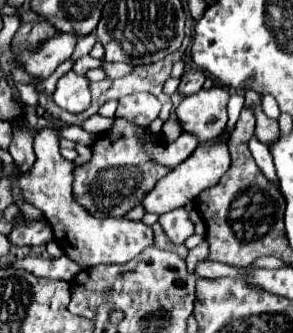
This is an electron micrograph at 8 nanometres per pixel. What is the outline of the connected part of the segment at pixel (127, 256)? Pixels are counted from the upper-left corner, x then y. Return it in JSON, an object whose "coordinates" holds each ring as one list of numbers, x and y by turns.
{"coordinates":[[45,129,35,135,35,167,31,175,21,175,19,185,23,189,25,199,45,213,53,229,55,241,61,245,63,253,75,261,81,269,99,265,99,263,125,263,131,261,139,249,153,245,153,231,151,227,143,225,141,221,129,219,95,219,87,213,83,205,75,201,73,195,73,171,75,165,61,157,59,141,55,131]]}

